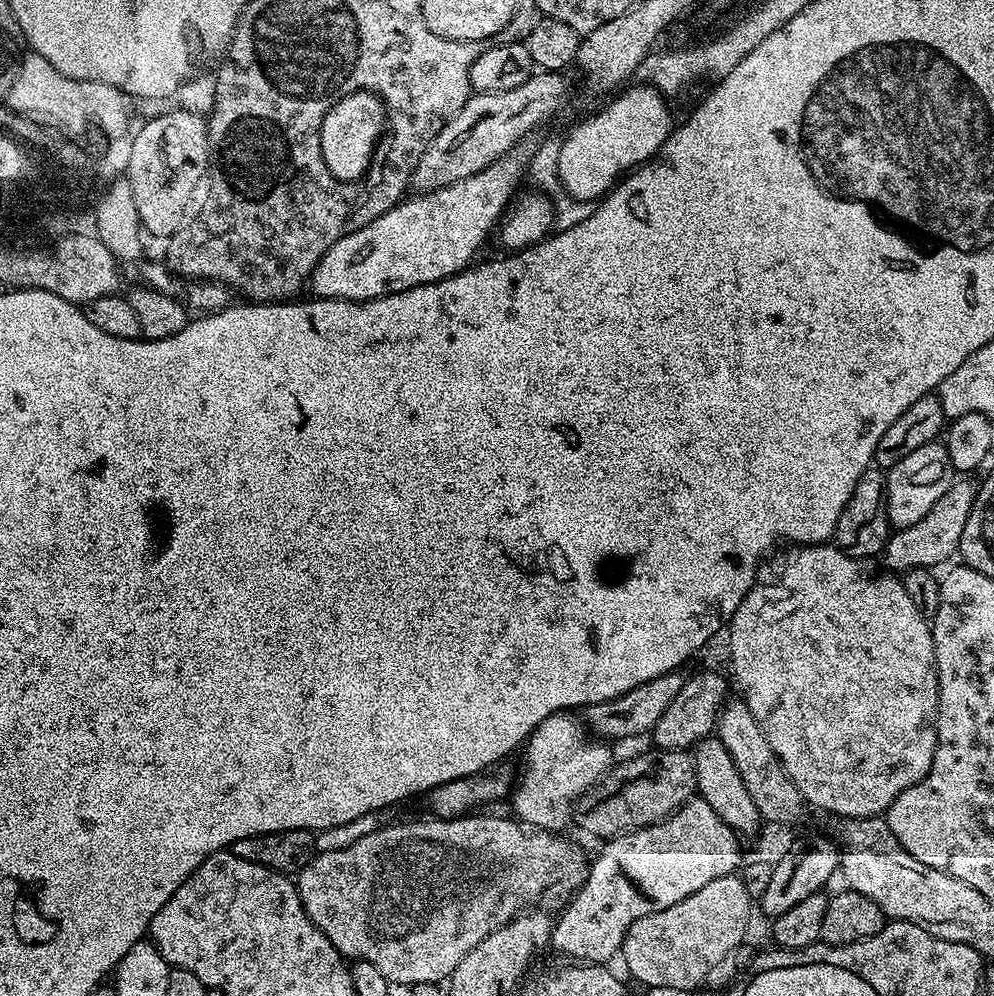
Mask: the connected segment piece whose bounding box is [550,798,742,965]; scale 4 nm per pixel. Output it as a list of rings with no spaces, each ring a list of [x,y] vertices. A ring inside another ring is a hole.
[[[699,798],[689,800],[667,820],[639,828],[637,832],[624,832],[621,836],[611,837],[596,860],[594,856],[591,861],[588,877],[580,891],[563,905],[564,913],[555,917],[551,947],[556,947],[562,955],[568,956],[564,958],[572,962],[607,965],[608,959],[623,949],[626,934],[638,918],[666,910],[666,906],[674,906],[674,902],[682,902],[682,898],[690,898],[690,894],[702,890],[702,886],[706,886],[706,882],[714,882],[714,878],[733,875],[742,864],[740,843],[742,840],[737,832],[722,822],[722,818],[710,810],[708,803]]]

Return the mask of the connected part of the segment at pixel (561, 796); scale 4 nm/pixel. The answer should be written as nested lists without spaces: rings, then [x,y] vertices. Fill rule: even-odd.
[[[557,714],[543,720],[523,749],[528,769],[518,776],[510,801],[516,811],[515,819],[536,830],[563,833],[564,827],[573,823],[576,801],[601,783],[614,767],[612,752],[608,749],[611,747],[603,739],[593,738],[589,729],[572,716],[575,715]]]

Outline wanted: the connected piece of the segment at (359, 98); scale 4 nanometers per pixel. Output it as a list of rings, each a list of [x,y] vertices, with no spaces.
[[[358,91],[338,103],[327,112],[320,127],[320,145],[323,160],[332,176],[344,183],[363,179],[372,163],[372,156],[386,126],[386,109],[379,96],[372,92]]]

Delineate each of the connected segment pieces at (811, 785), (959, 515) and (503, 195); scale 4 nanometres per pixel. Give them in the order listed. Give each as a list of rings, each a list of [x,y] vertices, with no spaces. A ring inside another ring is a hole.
[[[828,542],[788,546],[785,549],[785,552],[777,551],[759,565],[755,584],[746,594],[746,598],[742,598],[738,610],[734,610],[727,625],[728,652],[732,655],[731,679],[734,684],[736,679],[744,705],[748,707],[750,714],[754,714],[762,734],[766,734],[774,754],[780,759],[780,765],[811,807],[813,804],[824,812],[833,812],[834,815],[840,816],[839,818],[863,820],[879,817],[887,813],[888,807],[894,802],[894,798],[898,798],[898,794],[914,786],[926,775],[934,758],[934,713],[940,687],[936,677],[936,651],[929,621],[920,613],[918,606],[914,606],[910,594],[906,594],[903,579],[888,570],[879,572],[872,565],[875,563],[871,559],[847,556],[843,550]]]
[[[956,478],[953,479],[950,490],[930,506],[930,514],[909,528],[895,529],[889,535],[888,544],[884,547],[882,560],[885,560],[887,567],[893,573],[903,574],[912,568],[927,568],[929,570],[939,569],[939,564],[947,565],[951,556],[957,555],[962,530],[966,526],[966,518],[970,518],[970,510],[976,501],[978,491],[977,485],[971,484],[971,479]]]
[[[518,143],[506,154],[490,162],[490,166],[478,170],[478,174],[470,174],[470,178],[462,178],[433,192],[409,195],[366,226],[347,232],[345,236],[338,238],[338,242],[334,242],[334,246],[330,246],[330,250],[326,250],[326,254],[312,271],[311,295],[326,300],[373,300],[379,296],[410,290],[414,286],[436,284],[439,280],[464,271],[477,259],[476,251],[487,242],[491,232],[493,235],[506,209],[513,203],[517,195],[516,187],[519,186],[520,179],[525,179],[533,151],[532,144]]]

